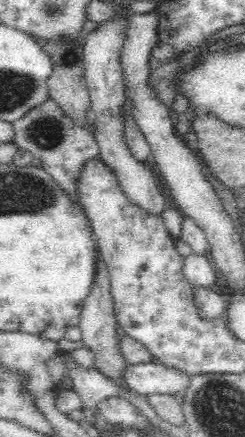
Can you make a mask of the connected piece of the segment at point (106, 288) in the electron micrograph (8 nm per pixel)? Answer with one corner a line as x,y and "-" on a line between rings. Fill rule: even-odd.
104,263
99,264
99,274
95,276
95,284
85,300
83,310
81,311
78,326
81,330
81,340
83,346
92,353
92,364
103,376
106,376
120,391
124,394
134,395
136,398
147,400
148,394
142,392
135,392
128,383
128,367
131,365
127,362
123,355
123,349
120,346
121,338
118,338
118,321
115,315
114,297
111,295
111,282
109,273
107,272

